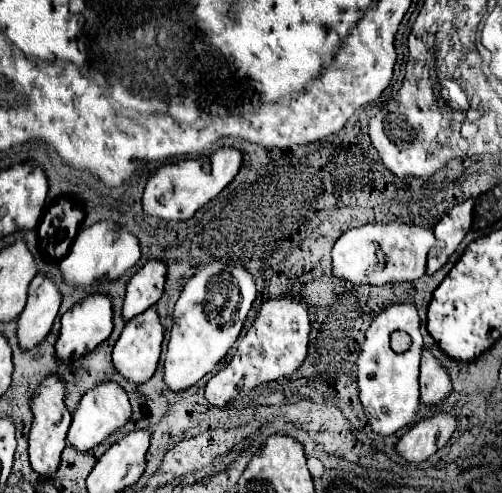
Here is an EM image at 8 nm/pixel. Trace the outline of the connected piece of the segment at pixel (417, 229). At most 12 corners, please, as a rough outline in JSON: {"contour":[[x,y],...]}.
{"contour":[[410,223],[348,229],[332,249],[352,285],[426,273],[432,229]]}

